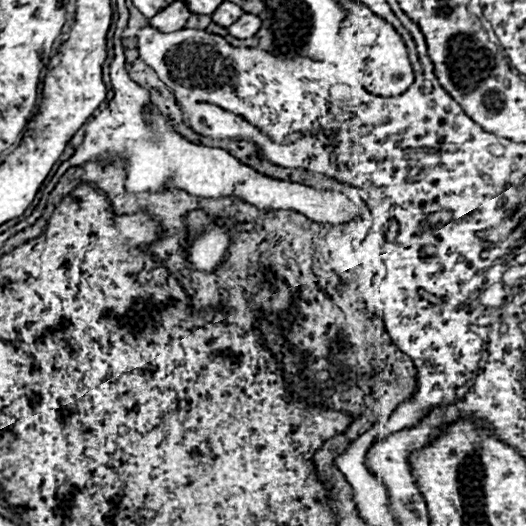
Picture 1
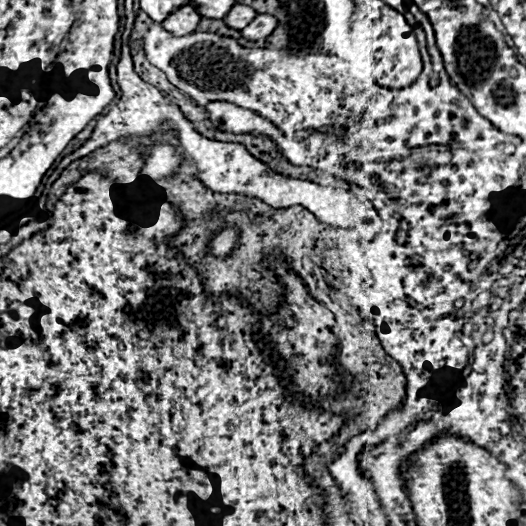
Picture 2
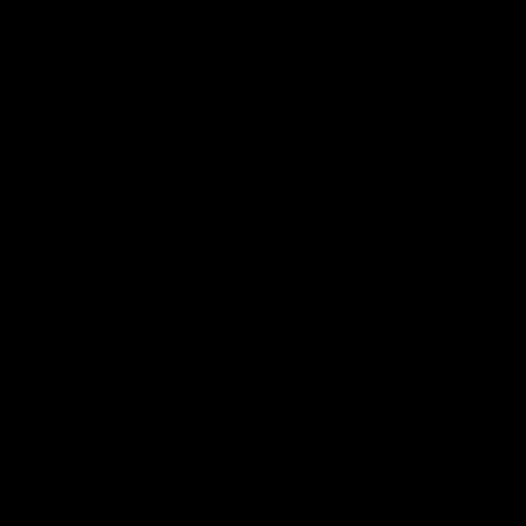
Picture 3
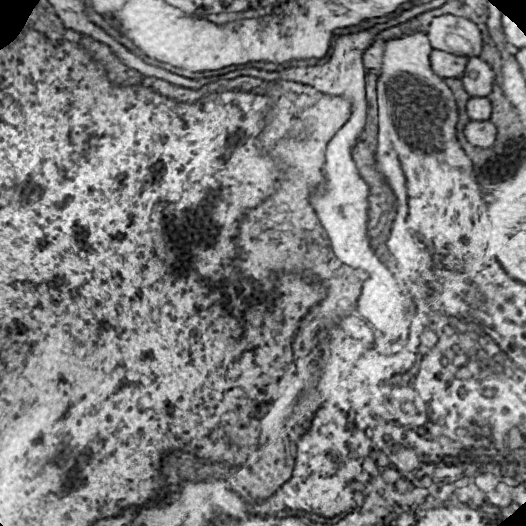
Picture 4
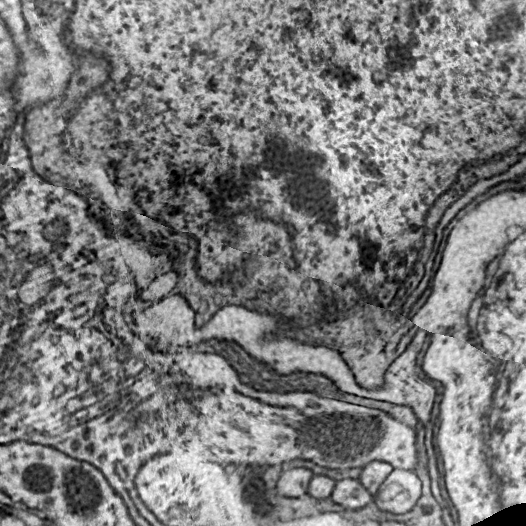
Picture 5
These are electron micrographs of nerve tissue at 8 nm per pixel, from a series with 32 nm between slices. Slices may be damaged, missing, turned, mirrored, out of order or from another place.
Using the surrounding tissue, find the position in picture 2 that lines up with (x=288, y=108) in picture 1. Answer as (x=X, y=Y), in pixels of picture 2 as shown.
(x=300, y=104)

